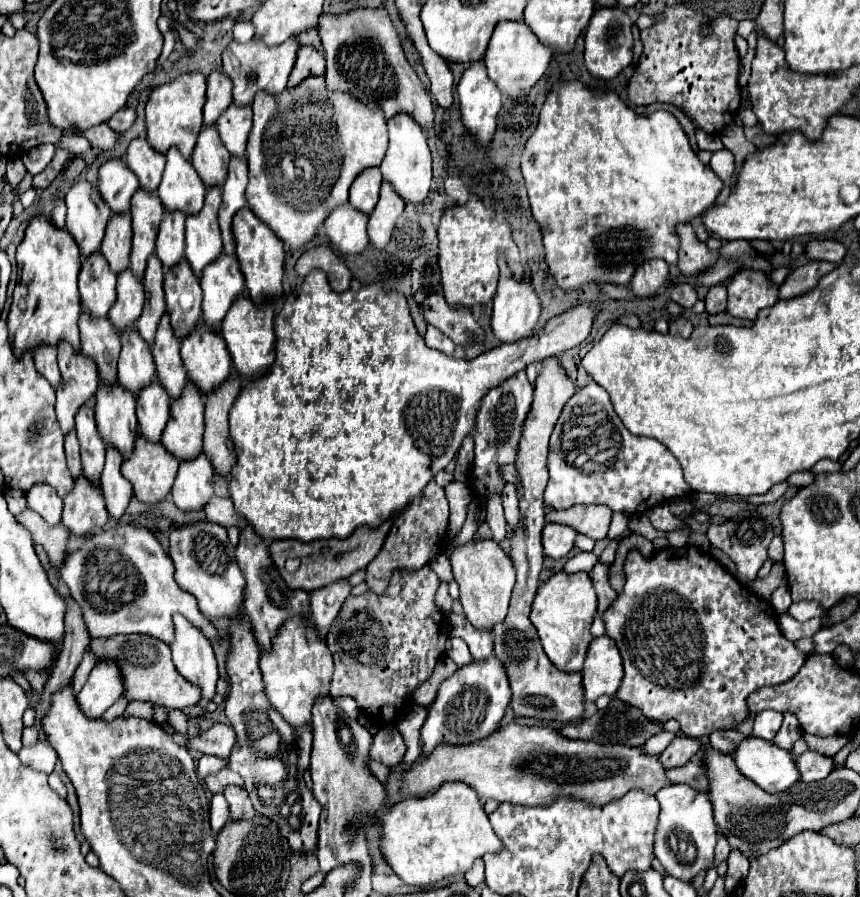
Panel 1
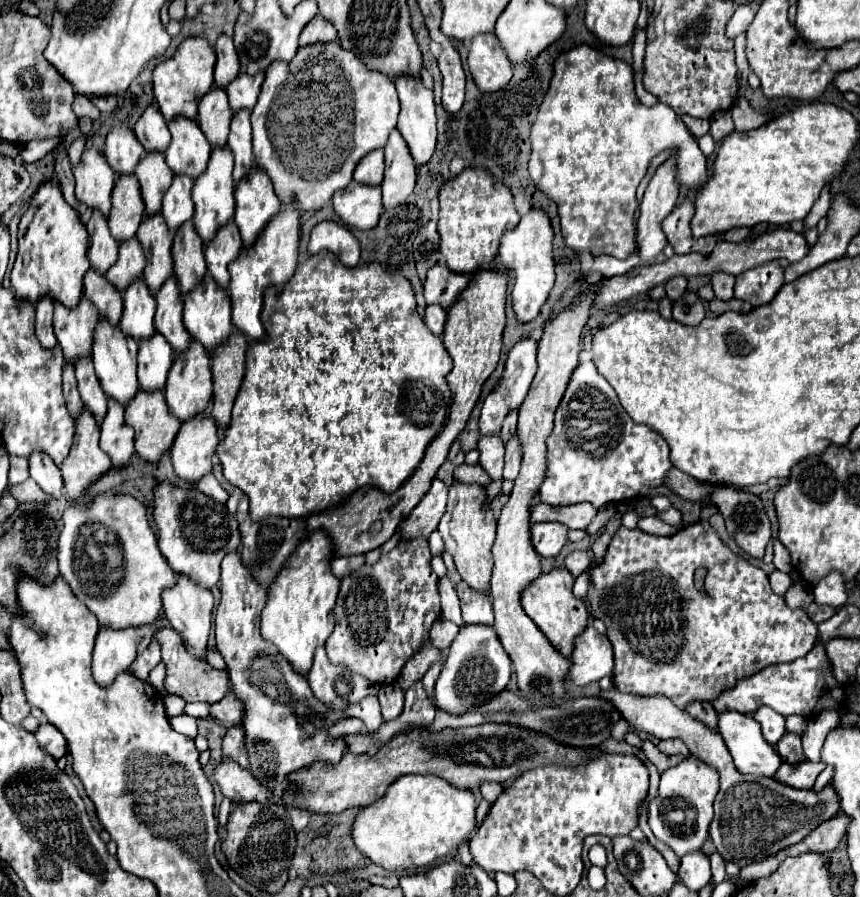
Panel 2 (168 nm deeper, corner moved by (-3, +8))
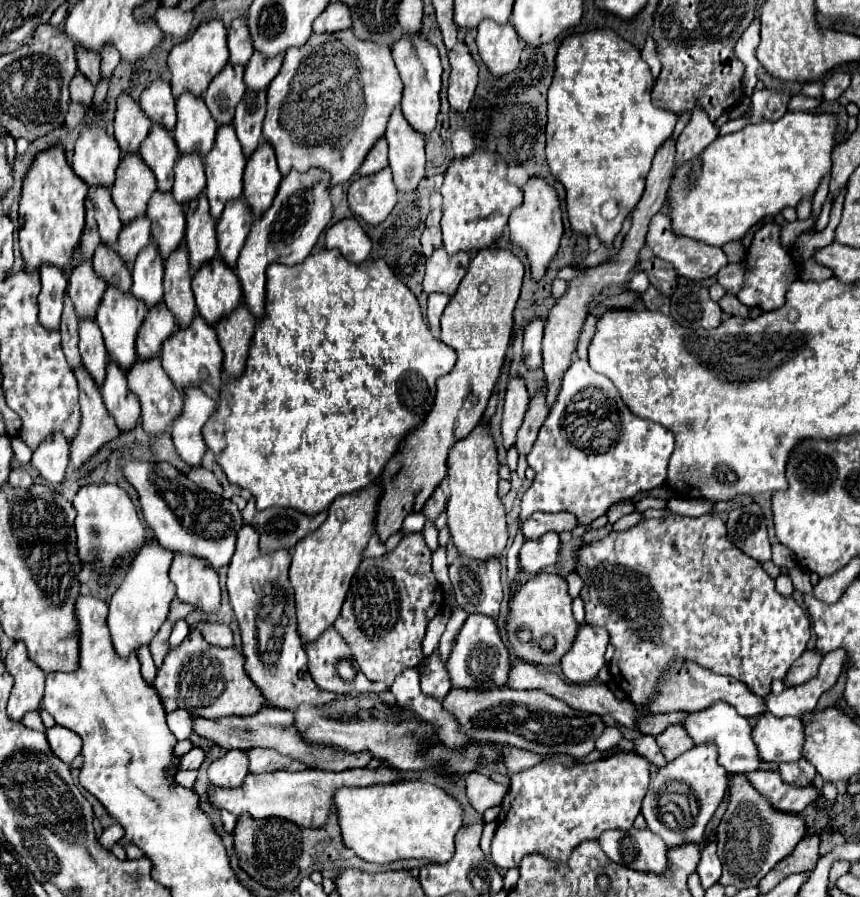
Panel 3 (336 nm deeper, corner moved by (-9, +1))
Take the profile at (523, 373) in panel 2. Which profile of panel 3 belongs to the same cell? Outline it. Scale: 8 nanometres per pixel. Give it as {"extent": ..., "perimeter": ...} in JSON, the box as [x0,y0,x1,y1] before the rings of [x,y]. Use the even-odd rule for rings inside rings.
{"extent":[524,315,544,369],"perimeter":[[[534,315],[524,331],[524,363],[530,369],[542,365],[542,335],[544,335],[544,319]]]}

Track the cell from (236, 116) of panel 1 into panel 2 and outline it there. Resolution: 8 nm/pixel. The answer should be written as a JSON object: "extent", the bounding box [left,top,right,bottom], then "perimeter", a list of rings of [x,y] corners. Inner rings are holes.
{"extent":[226,74,264,114],"perimeter":[[[238,74],[234,84],[230,84],[230,88],[226,88],[230,110],[234,114],[238,114],[240,110],[252,112],[256,106],[262,82],[264,82],[264,76],[242,76],[242,74]]]}

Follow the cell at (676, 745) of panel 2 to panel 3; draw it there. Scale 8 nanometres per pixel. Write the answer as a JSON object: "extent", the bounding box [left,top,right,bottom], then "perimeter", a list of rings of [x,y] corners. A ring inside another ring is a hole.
{"extent":[656,725,694,761],"perimeter":[[[670,725],[668,729],[664,729],[664,731],[656,737],[656,741],[660,743],[660,749],[662,749],[666,761],[672,761],[672,759],[676,759],[678,755],[682,755],[684,751],[688,751],[688,749],[694,747],[692,739],[688,739],[688,733],[686,733],[684,727],[680,727],[680,725]]]}

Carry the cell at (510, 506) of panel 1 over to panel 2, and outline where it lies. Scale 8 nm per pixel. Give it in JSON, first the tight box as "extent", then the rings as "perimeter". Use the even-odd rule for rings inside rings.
{"extent":[504,436,520,480],"perimeter":[[[516,436],[506,446],[506,466],[504,466],[504,480],[516,480],[520,470],[520,448]]]}

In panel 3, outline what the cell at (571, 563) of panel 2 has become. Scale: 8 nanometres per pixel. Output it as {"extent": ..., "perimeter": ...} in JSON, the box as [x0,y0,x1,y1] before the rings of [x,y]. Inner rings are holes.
{"extent":[566,573,582,599],"perimeter":[[[570,573],[570,575],[566,577],[566,583],[568,583],[568,593],[570,593],[570,597],[576,599],[576,597],[580,595],[580,589],[582,589],[582,579],[580,579],[580,575]]]}

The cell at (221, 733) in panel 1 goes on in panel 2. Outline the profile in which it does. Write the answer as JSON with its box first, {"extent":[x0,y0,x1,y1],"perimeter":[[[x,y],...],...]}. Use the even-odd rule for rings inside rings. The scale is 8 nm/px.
{"extent":[222,726,248,768],"perimeter":[[[230,726],[226,730],[226,736],[222,738],[222,754],[226,758],[232,758],[234,762],[238,762],[242,768],[248,768],[248,758],[246,758],[246,748],[244,748],[244,738],[242,738],[240,726]]]}

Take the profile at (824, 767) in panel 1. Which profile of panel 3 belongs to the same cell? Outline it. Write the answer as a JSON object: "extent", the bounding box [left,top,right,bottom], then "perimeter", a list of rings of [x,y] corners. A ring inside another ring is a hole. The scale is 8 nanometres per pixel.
{"extent":[744,771,816,813],"perimeter":[[[752,771],[744,777],[768,799],[770,807],[780,813],[800,813],[808,803],[816,799],[816,787],[788,787],[778,773]]]}

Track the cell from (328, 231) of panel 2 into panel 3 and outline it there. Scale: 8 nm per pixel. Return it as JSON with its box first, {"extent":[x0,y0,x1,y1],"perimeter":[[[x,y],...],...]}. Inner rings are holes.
{"extent":[326,219,370,263],"perimeter":[[[342,219],[326,229],[326,249],[338,249],[348,261],[362,263],[370,253],[370,237],[354,219]]]}

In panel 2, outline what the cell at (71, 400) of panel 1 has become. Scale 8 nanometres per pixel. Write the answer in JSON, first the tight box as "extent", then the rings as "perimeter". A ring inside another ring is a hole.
{"extent":[54,300,98,366],"perimeter":[[[86,300],[78,304],[74,312],[66,312],[66,308],[54,304],[54,334],[64,352],[66,364],[76,366],[80,358],[88,358],[92,354],[96,326],[98,320],[94,320],[94,312],[90,312],[90,304],[86,304]]]}

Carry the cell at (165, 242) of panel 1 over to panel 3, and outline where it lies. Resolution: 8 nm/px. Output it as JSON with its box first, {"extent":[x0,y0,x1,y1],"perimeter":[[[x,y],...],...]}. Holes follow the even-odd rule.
{"extent":[172,153,206,203],"perimeter":[[[196,153],[180,155],[174,167],[174,189],[172,195],[178,203],[188,203],[200,195],[206,187],[204,175],[204,159]]]}

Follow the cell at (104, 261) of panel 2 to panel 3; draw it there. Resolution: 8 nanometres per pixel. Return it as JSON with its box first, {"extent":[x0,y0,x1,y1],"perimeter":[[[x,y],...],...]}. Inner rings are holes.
{"extent":[88,187,122,245],"perimeter":[[[90,187],[88,197],[94,203],[96,223],[100,229],[100,237],[104,245],[114,245],[118,239],[118,233],[122,229],[122,221],[118,217],[118,209],[110,197],[110,187]]]}

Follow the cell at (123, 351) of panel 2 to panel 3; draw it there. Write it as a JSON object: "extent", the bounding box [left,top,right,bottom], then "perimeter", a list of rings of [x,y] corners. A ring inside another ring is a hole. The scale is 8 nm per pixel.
{"extent":[96,285,148,371],"perimeter":[[[112,285],[106,287],[102,297],[104,299],[100,299],[98,313],[96,313],[96,323],[100,325],[100,331],[104,335],[104,343],[106,343],[108,355],[112,359],[116,359],[116,363],[124,371],[128,371],[128,367],[132,367],[132,363],[136,359],[136,333],[138,333],[138,327],[144,321],[144,315],[146,315],[148,309],[144,307],[144,301],[136,299],[130,291],[122,293],[116,287],[112,287]]]}

